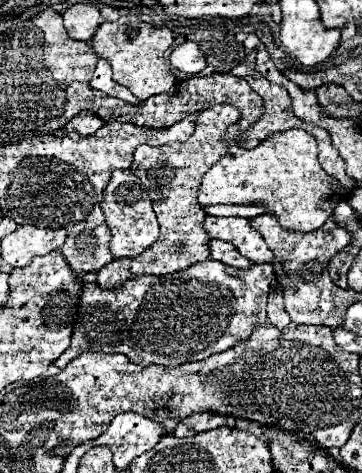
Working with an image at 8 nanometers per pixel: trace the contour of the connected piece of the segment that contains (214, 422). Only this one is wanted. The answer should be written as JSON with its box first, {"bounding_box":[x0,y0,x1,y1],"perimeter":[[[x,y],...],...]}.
{"bounding_box":[175,412,235,438],"perimeter":[[[211,412],[193,414],[193,416],[179,422],[179,426],[175,430],[175,436],[177,438],[195,436],[199,432],[213,430],[213,428],[219,428],[219,426],[235,426],[235,418],[233,416],[219,416],[219,414],[211,414]]]}

